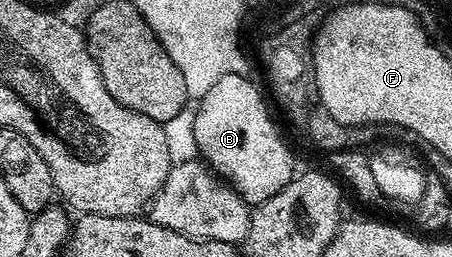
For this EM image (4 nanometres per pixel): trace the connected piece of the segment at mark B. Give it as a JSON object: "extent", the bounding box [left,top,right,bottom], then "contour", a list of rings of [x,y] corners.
{"extent":[194,75,293,203],"contour":[[[228,75],[196,104],[194,133],[200,158],[246,203],[266,203],[293,178],[293,155],[277,132],[261,91],[245,75]]]}

